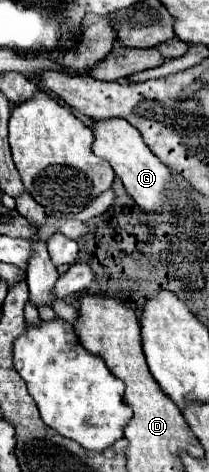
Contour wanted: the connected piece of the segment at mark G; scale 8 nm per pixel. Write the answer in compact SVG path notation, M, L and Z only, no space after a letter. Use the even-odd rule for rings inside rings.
M109 119L109 121L95 121L93 125L95 143L93 151L111 163L115 175L123 181L127 193L135 199L135 203L147 213L165 213L165 191L167 185L173 181L171 169L167 169L145 145L141 133L125 123L123 119Z

